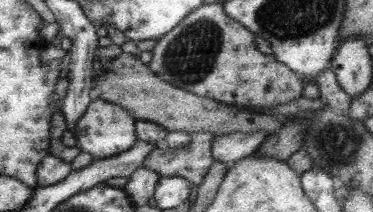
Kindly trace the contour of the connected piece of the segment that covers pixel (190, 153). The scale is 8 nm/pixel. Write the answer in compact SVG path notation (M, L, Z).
M193 132L190 144L168 151L165 146L157 146L141 167L155 169L159 176L180 176L193 181L204 182L214 164L212 157L213 132Z

